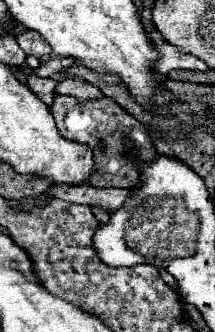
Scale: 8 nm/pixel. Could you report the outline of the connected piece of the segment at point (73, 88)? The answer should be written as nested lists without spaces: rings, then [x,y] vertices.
[[[65,78],[57,84],[55,88],[59,94],[71,94],[71,96],[77,96],[77,98],[101,98],[101,90],[85,80],[79,80],[79,78]]]

